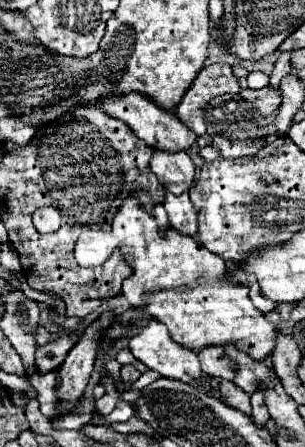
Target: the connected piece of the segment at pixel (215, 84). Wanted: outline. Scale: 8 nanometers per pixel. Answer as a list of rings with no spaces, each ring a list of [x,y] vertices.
[[[212,64],[200,70],[200,74],[194,78],[192,86],[186,90],[182,102],[176,108],[178,118],[198,136],[206,134],[206,124],[202,118],[202,108],[208,100],[220,96],[220,94],[238,94],[240,84],[232,74],[232,68],[228,64]]]

